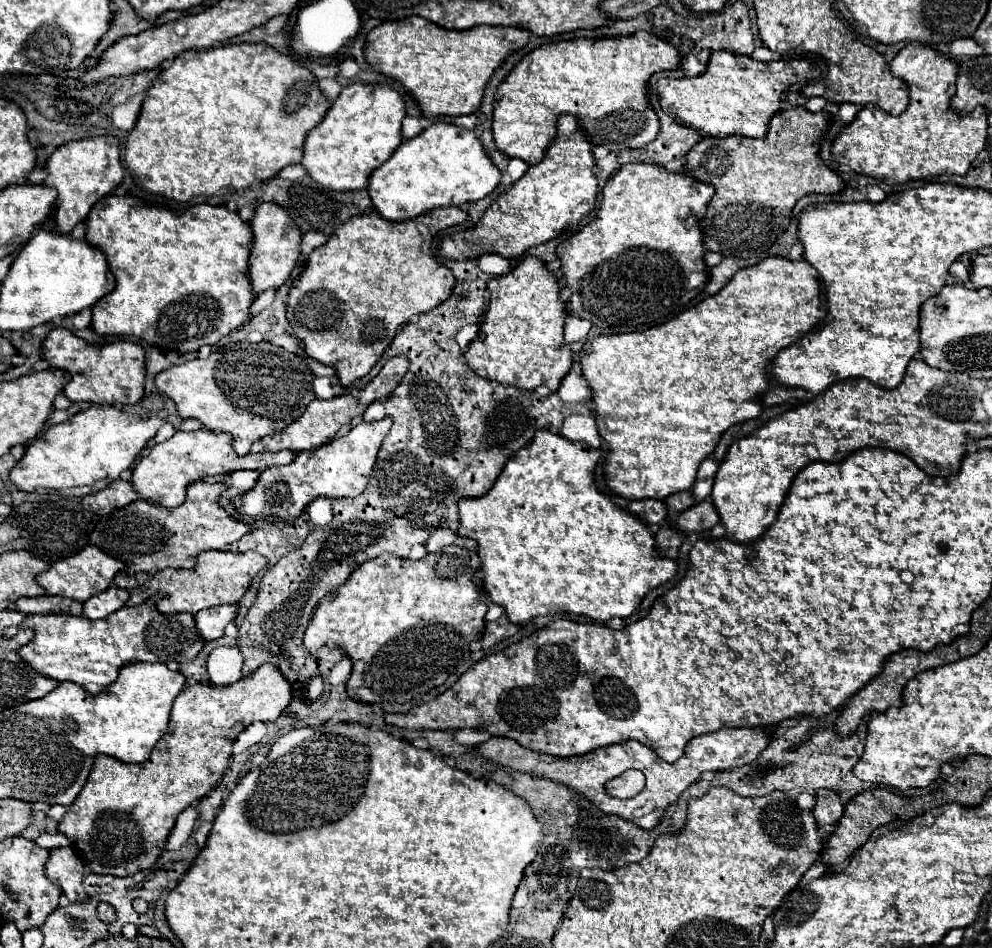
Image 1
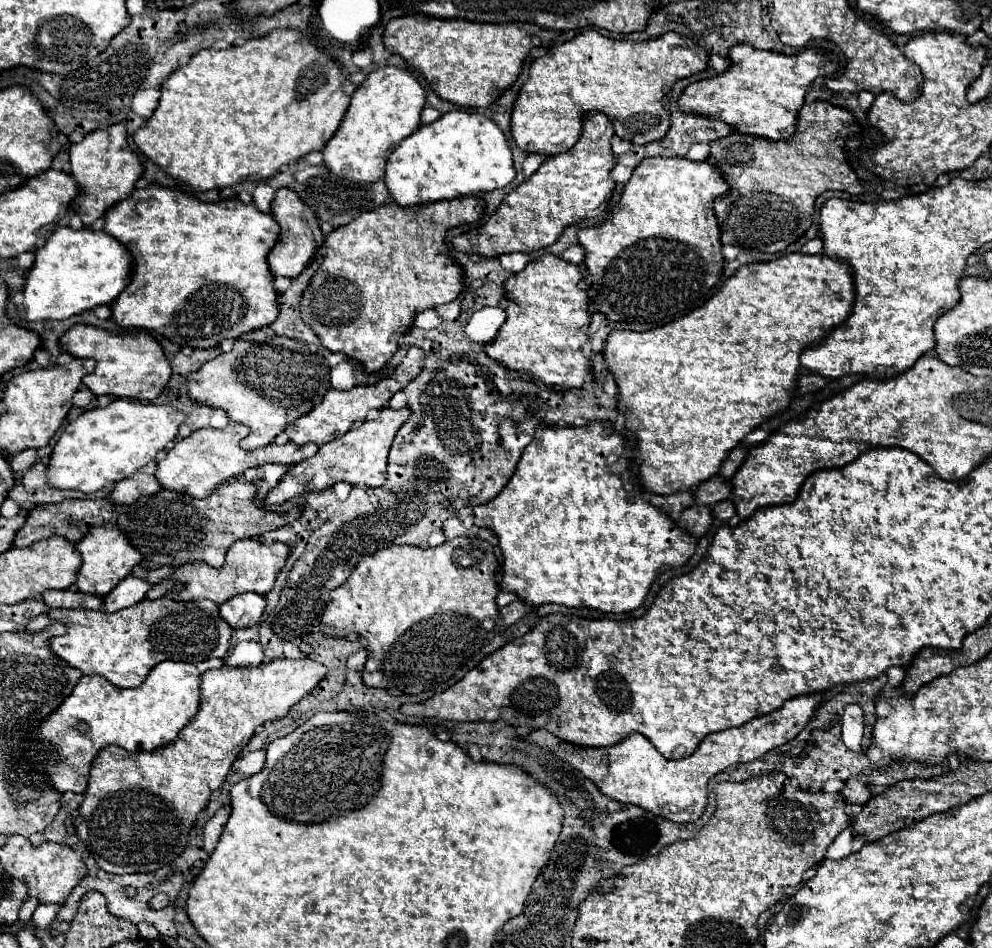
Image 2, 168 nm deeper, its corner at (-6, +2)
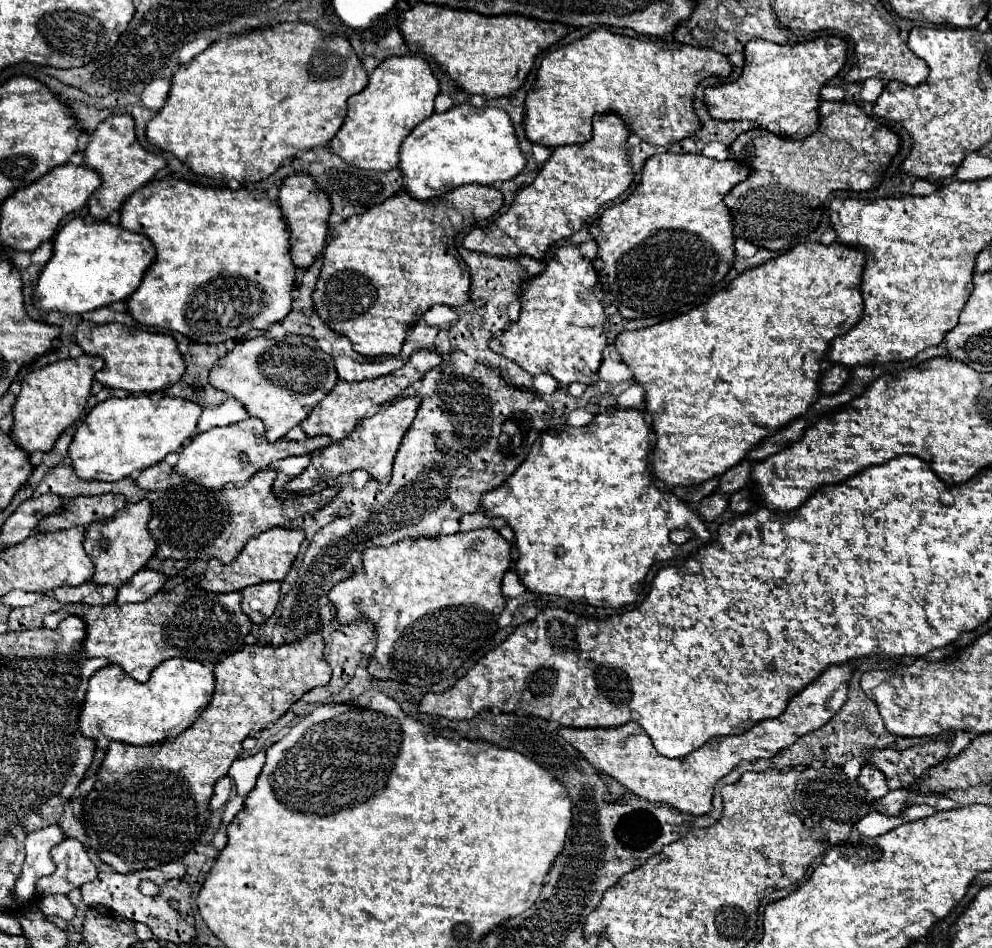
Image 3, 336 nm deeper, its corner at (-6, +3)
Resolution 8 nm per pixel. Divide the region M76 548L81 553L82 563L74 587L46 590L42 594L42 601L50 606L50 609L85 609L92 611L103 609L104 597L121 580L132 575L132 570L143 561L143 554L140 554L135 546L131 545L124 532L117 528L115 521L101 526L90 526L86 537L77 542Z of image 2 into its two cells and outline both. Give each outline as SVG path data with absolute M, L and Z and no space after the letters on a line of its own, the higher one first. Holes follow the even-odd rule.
M115 521L101 526L90 526L86 537L77 542L76 548L81 553L82 563L73 588L95 596L105 597L121 580L132 575L132 570L143 561L143 554L131 545L124 532L117 528Z
M52 589L46 590L42 594L43 603L50 606L50 609L85 609L99 611L103 609L104 596L95 596L93 594L85 594L70 589Z

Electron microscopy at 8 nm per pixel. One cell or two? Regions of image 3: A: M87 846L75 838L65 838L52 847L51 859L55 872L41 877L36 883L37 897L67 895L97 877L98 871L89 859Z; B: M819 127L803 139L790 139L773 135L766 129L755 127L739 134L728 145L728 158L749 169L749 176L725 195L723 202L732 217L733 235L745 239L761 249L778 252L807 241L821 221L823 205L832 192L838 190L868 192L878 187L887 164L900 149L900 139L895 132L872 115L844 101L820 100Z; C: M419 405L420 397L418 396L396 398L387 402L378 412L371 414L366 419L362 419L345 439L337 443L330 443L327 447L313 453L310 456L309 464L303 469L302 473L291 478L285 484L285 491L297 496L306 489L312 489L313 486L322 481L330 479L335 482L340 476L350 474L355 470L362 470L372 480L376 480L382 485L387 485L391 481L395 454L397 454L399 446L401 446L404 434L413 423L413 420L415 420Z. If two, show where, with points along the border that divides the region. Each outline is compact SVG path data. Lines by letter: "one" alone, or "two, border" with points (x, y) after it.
A: one
B: one
C: one

